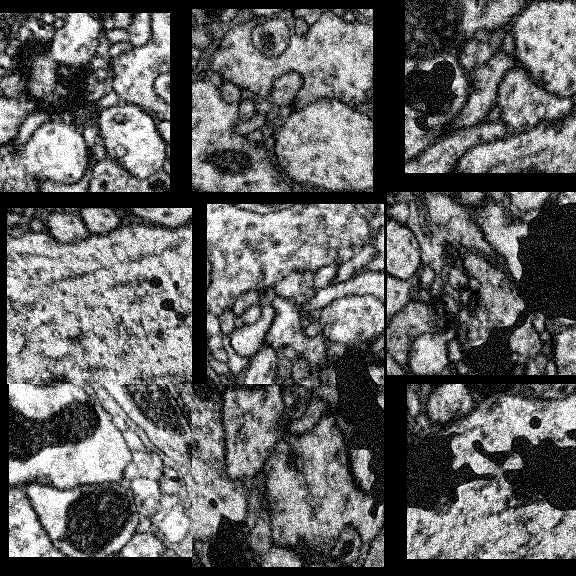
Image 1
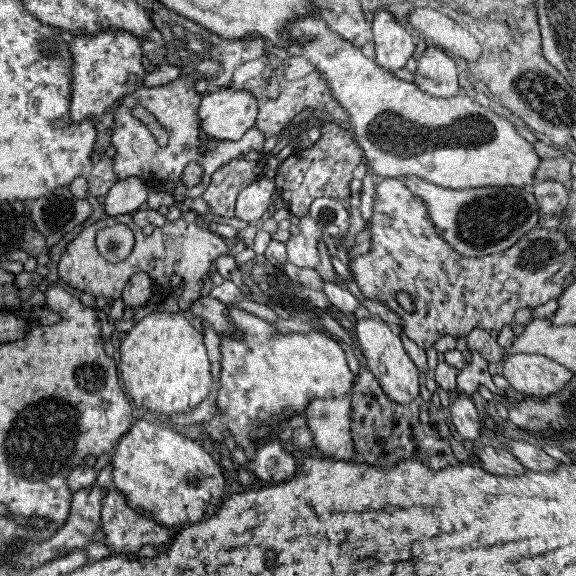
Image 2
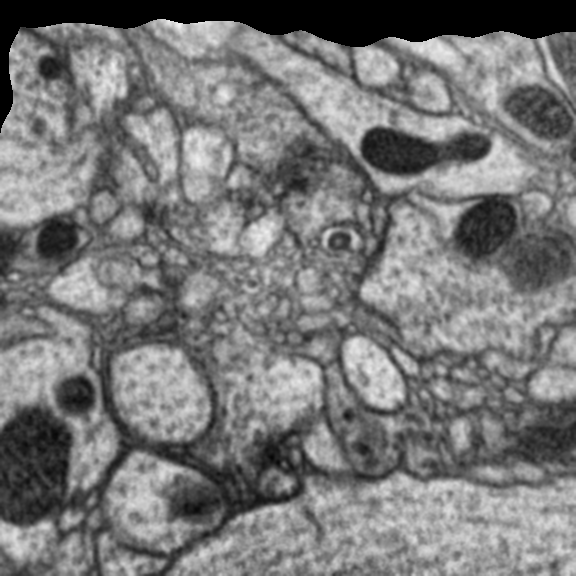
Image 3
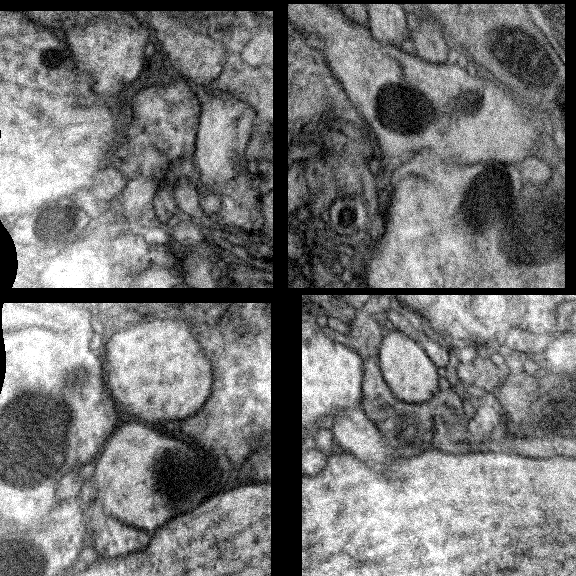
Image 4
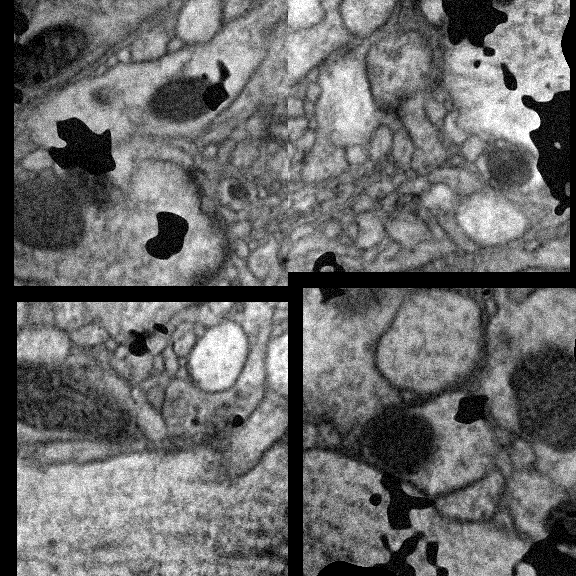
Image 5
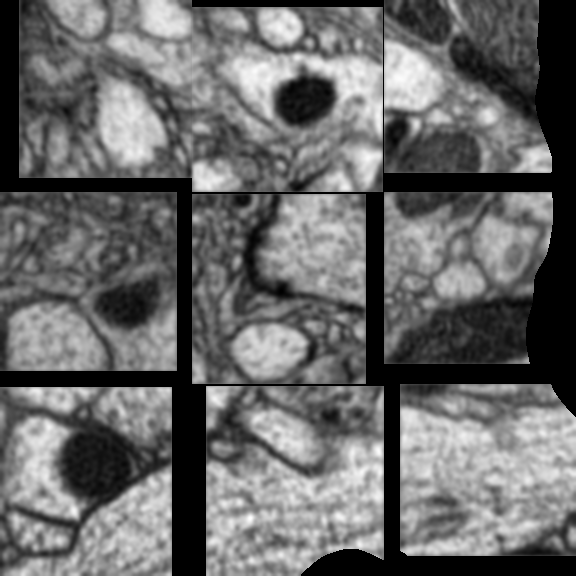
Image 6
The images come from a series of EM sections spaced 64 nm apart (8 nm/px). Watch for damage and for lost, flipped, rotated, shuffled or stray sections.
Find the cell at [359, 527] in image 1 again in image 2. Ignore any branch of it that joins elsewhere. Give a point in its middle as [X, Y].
[176, 103]

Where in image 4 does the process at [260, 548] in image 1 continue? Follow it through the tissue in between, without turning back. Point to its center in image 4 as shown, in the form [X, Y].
[112, 181]

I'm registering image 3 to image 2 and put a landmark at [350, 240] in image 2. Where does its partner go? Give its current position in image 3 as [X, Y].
[362, 264]

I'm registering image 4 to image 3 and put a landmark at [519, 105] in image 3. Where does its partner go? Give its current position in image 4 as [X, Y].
[504, 51]

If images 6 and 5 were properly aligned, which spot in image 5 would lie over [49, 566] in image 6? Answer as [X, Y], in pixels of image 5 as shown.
[466, 534]

